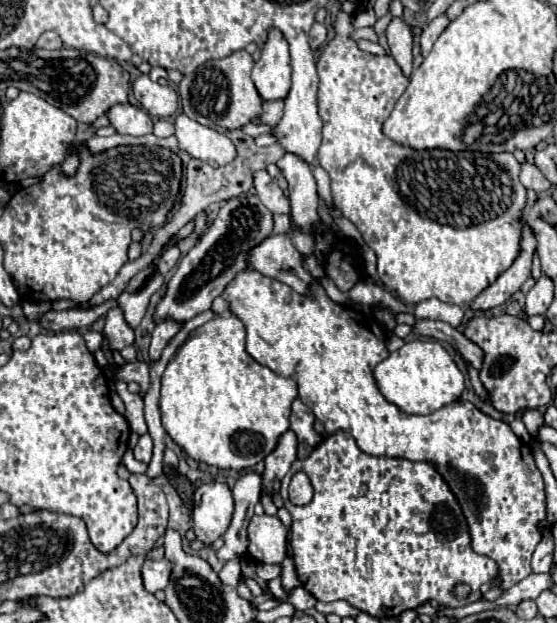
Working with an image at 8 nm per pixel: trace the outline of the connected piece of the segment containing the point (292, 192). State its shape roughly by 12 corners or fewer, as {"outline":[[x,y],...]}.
{"outline":[[295,153],[277,163],[289,183],[295,227],[311,231],[319,221],[311,165]]}

